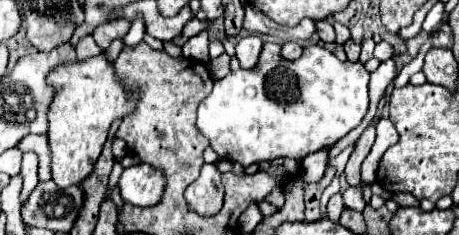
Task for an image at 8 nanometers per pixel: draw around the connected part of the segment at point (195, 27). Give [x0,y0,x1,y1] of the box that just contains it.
[173,17,213,47]

